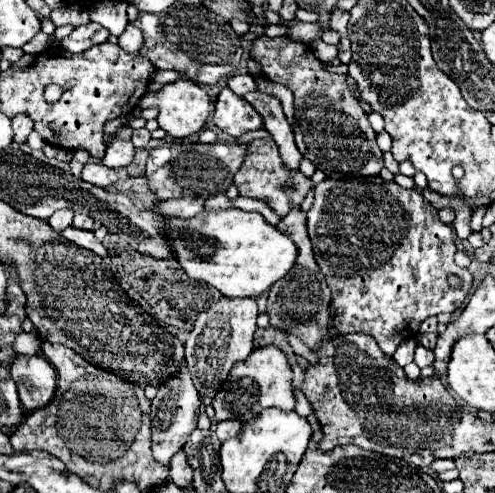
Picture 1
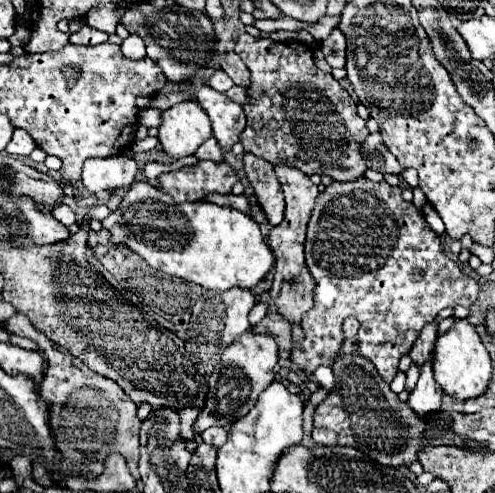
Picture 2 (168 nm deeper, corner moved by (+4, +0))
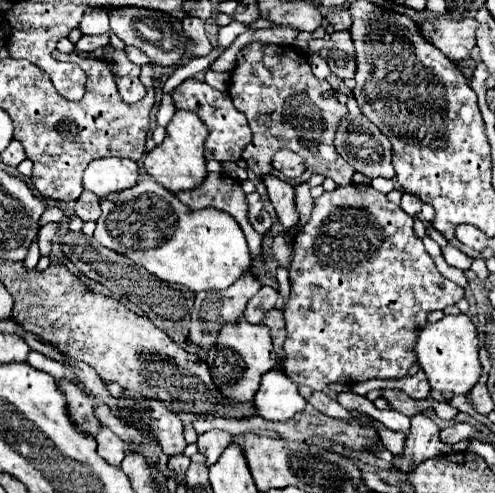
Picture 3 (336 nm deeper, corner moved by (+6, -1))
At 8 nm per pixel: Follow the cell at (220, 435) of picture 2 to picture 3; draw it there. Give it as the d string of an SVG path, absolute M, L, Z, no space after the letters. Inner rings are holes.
M209 430L205 434L201 434L197 438L197 446L199 446L199 452L205 454L207 458L207 464L215 464L215 460L219 460L221 452L225 450L225 446L231 444L231 434L229 432L223 432L223 430Z

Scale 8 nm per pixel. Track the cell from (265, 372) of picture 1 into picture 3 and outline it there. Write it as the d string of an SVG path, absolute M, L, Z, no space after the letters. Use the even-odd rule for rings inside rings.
M241 318L237 324L227 324L221 328L217 344L205 362L221 396L233 404L243 404L253 400L261 376L277 366L277 356L273 352L269 330L263 324L249 324L245 318Z

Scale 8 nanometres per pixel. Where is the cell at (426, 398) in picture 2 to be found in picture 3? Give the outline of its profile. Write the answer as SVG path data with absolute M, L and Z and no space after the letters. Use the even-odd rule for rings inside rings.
M417 412L417 414L411 416L411 434L405 440L405 444L407 444L405 446L405 456L397 456L393 466L407 474L409 468L413 468L413 464L419 464L421 460L433 458L437 454L464 452L469 446L469 440L462 440L454 446L441 442L437 424L425 412Z

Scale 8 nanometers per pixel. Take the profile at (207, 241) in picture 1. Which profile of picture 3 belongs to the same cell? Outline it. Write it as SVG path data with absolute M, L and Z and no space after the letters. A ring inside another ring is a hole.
M155 180L137 182L133 188L123 190L115 202L103 200L101 210L103 210L103 214L97 220L95 240L105 248L125 254L135 264L143 266L145 270L149 270L151 274L155 274L157 278L161 278L165 282L183 284L193 292L225 290L241 274L245 274L253 268L253 258L251 258L251 252L247 246L247 238L231 214L215 210L215 208L191 210L189 206L179 202L173 192L169 192Z

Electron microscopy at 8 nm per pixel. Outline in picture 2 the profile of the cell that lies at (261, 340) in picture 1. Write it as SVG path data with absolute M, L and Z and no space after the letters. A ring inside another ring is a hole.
M269 311L259 325L253 327L255 333L267 333L271 337L275 337L277 345L279 345L279 357L281 359L289 359L291 353L291 323L287 319L283 319L283 315L279 315L277 311Z

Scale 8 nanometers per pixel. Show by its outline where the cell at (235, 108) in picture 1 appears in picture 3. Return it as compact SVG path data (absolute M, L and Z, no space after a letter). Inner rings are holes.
M189 78L181 86L175 88L173 102L177 108L193 110L207 124L207 128L209 128L209 138L205 142L205 158L207 160L219 160L219 162L233 160L235 162L241 158L243 148L251 140L251 128L247 126L245 114L235 110L235 106L231 104L231 96L227 92L223 94L215 88L209 88L209 84L205 84L205 82Z

